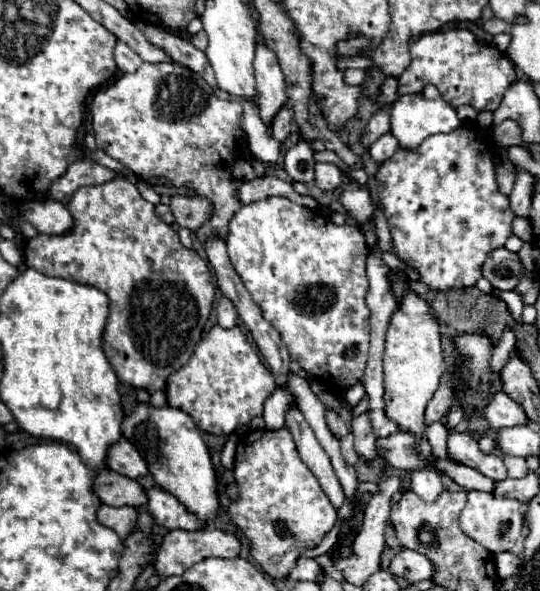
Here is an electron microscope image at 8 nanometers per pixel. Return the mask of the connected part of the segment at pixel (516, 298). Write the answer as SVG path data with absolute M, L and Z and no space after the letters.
M495 289L493 290L493 293L499 293L499 297L507 303L507 306L511 314L513 315L513 318L517 322L522 323L523 302L521 296L517 293L517 291L500 291Z

